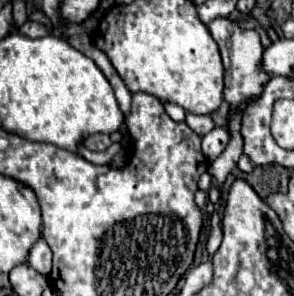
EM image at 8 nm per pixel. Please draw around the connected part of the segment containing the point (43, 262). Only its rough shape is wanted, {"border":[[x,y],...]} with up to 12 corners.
{"border":[[43,240],[29,252],[29,264],[43,276],[51,270],[51,248]]}

